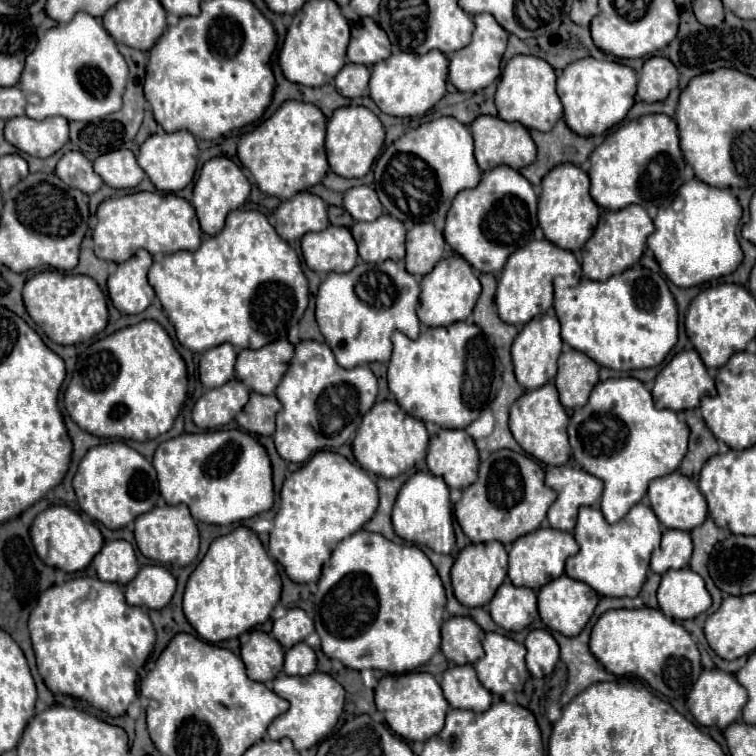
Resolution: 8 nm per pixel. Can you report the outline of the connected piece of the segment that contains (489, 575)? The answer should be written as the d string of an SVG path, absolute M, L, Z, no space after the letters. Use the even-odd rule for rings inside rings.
M499 541L477 543L477 545L471 543L457 555L451 567L451 585L453 585L455 597L465 607L481 607L491 601L493 593L503 583L505 575L507 575L507 551Z

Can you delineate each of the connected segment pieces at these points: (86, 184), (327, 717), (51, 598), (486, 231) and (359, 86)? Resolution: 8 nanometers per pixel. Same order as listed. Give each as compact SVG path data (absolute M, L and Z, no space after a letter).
M67 151L59 159L55 173L67 185L73 185L73 189L81 189L85 195L95 193L103 185L101 177L93 171L93 163L85 159L81 151Z
M279 673L273 679L273 691L289 701L289 709L287 713L283 713L281 717L277 717L269 729L267 735L275 741L289 737L293 741L293 747L297 751L301 749L309 749L317 743L321 743L327 735L329 735L338 722L343 711L343 701L345 701L345 691L343 687L327 673L311 673L307 677L291 677L285 673Z
M77 577L63 585L49 587L37 601L29 617L29 635L37 659L39 675L53 693L65 693L85 699L93 707L111 717L125 715L127 707L137 697L137 679L155 647L155 629L145 609L125 603L121 589L93 577Z
M499 165L483 173L483 179L475 189L457 193L447 213L447 235L445 241L455 253L465 257L479 273L497 275L509 253L517 251L533 239L537 229L537 197L531 183L515 169Z
M347 63L347 65L337 73L335 85L337 85L337 91L339 91L343 97L349 97L349 99L361 97L361 95L367 91L367 85L369 85L369 69L367 69L365 65Z

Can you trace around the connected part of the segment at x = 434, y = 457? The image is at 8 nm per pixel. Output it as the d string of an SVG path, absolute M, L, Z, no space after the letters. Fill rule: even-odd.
M439 429L429 439L427 467L451 489L469 487L477 481L479 467L479 453L471 435L463 429Z

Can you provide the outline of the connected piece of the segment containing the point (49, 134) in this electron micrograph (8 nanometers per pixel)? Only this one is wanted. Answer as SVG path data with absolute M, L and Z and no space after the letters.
M13 117L5 123L5 141L33 157L49 157L69 141L69 123L63 117L35 121Z

